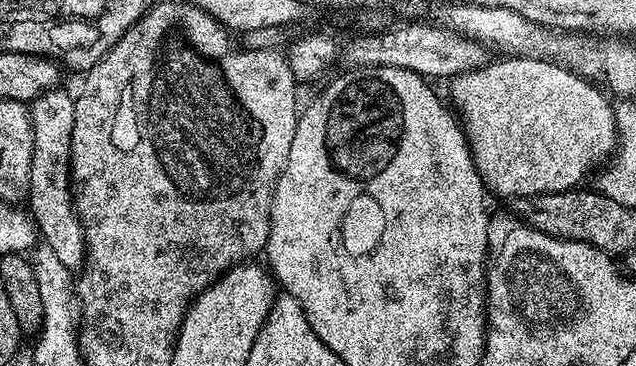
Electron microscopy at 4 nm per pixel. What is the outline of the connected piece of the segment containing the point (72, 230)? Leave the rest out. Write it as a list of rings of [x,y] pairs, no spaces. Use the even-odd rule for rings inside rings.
[[[60,90],[43,92],[28,107],[34,134],[34,148],[31,155],[31,175],[26,205],[43,244],[52,249],[66,268],[74,271],[83,266],[86,253],[82,223],[74,211],[70,177],[72,121],[76,121],[75,96],[71,92],[69,95],[68,92]]]

